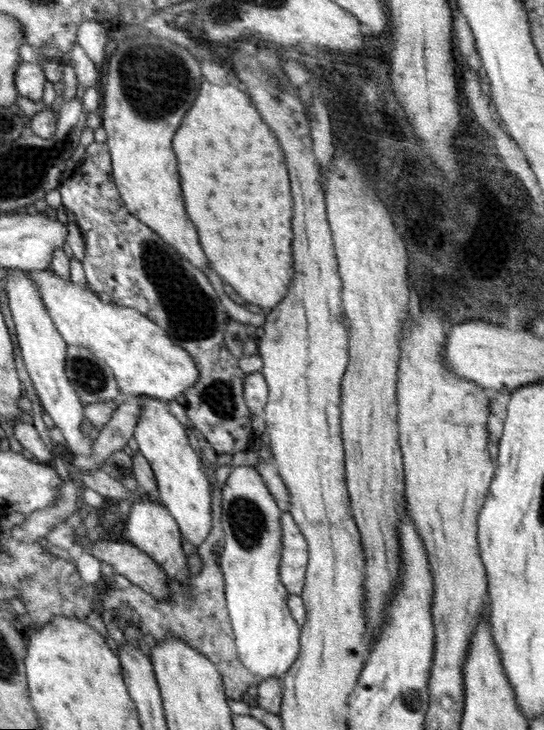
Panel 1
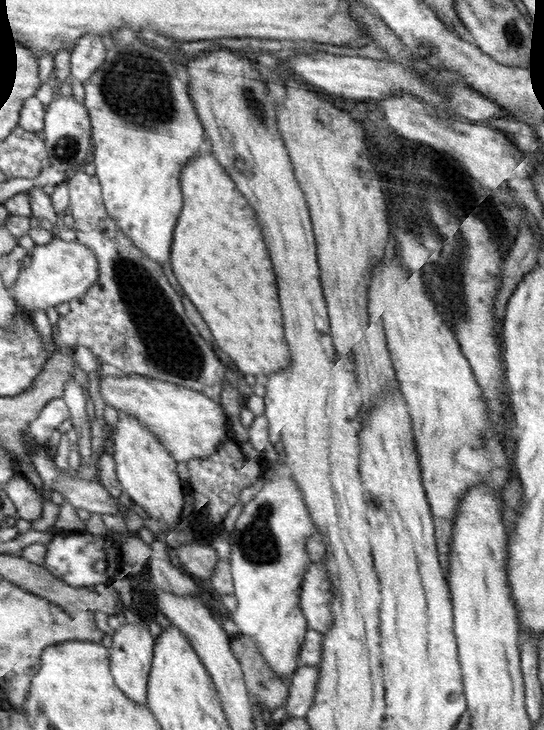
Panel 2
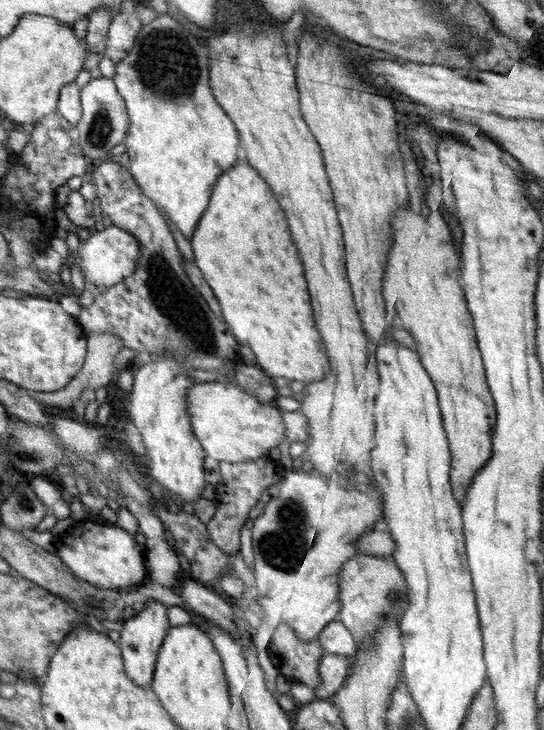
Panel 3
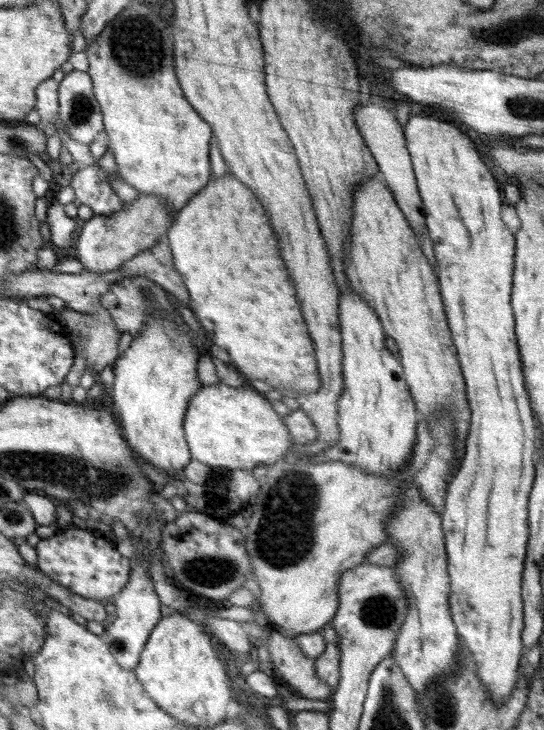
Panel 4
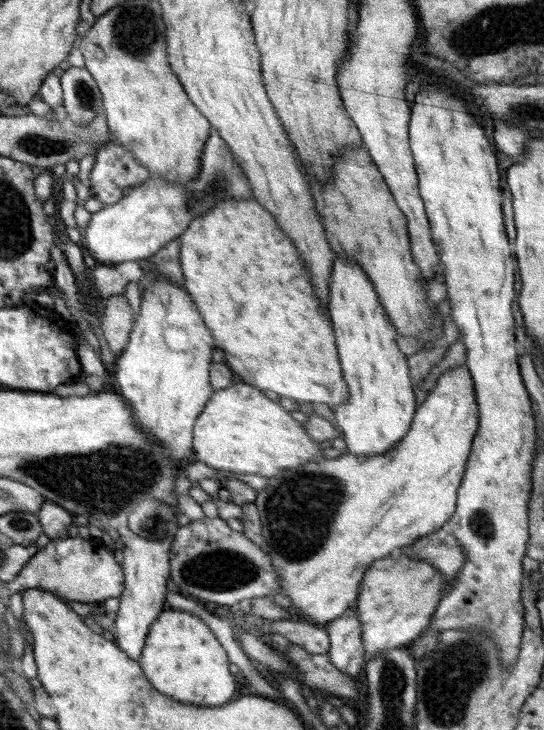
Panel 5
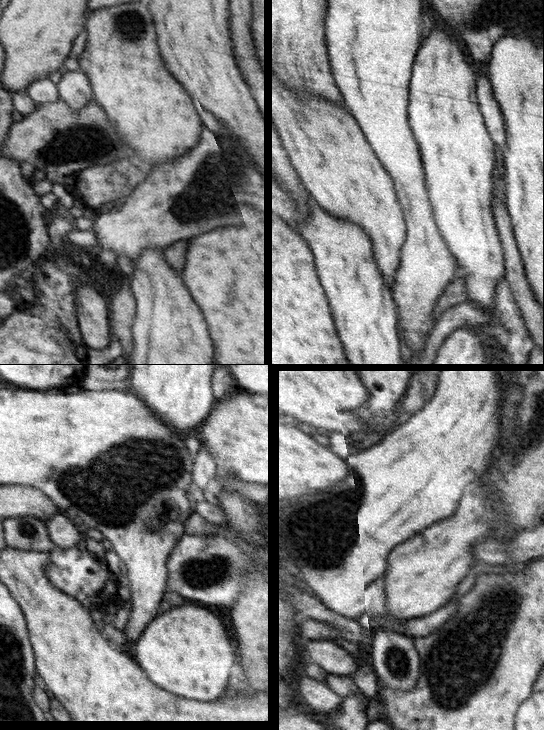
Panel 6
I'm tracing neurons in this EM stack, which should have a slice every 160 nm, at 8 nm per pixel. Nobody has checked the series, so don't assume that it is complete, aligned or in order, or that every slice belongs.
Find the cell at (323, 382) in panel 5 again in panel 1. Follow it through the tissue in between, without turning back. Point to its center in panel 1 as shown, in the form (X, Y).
(237, 184)

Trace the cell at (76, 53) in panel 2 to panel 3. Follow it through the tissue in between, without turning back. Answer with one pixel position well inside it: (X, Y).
(123, 28)

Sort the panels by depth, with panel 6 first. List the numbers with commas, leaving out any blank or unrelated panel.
6, 5, 4, 3, 2, 1

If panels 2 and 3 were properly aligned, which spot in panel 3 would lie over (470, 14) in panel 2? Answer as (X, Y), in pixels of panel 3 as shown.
(504, 15)

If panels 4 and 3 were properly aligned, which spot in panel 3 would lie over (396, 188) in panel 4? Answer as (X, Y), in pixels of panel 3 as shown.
(420, 192)

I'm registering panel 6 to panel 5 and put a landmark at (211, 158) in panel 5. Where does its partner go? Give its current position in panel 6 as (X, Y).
(206, 167)

